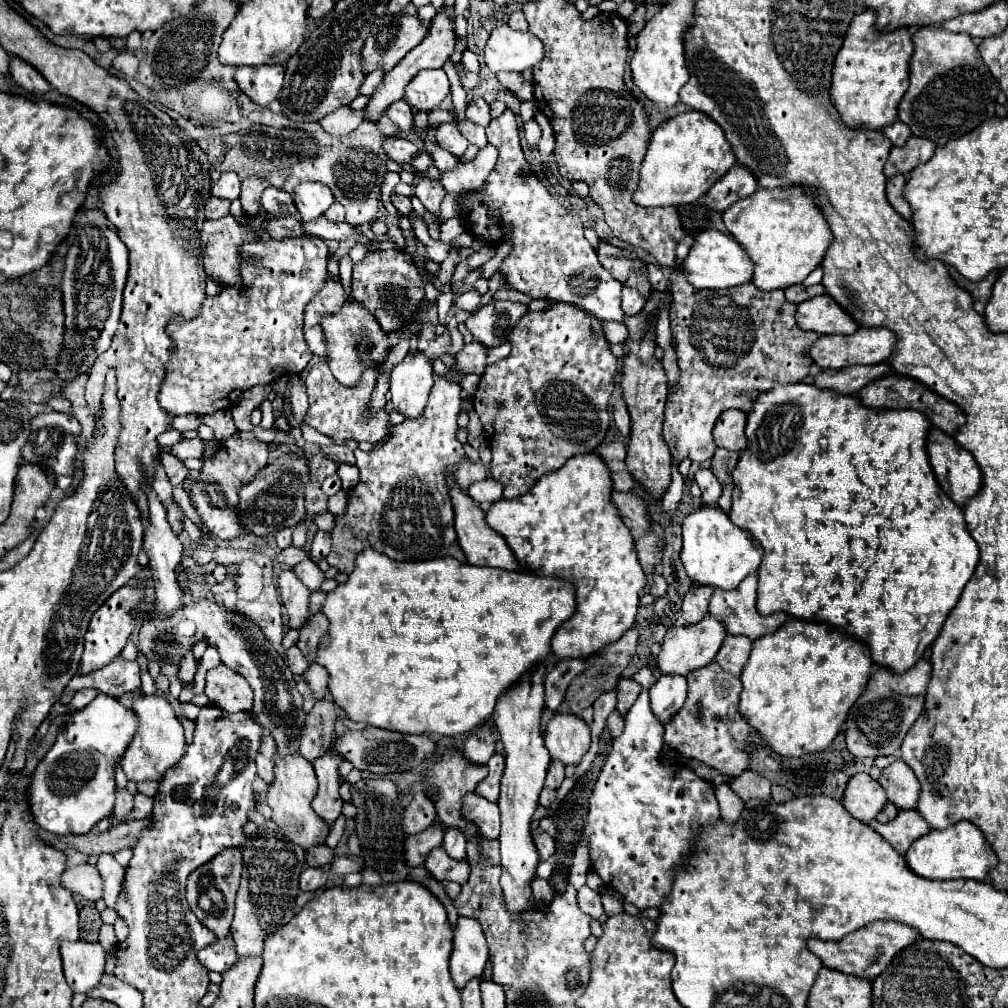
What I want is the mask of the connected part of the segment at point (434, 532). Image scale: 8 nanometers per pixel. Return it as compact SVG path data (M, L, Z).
M435 377L435 383L431 387L431 393L427 397L427 405L423 413L417 419L407 419L401 425L395 425L393 433L385 441L381 449L375 451L355 451L357 457L357 469L359 469L359 483L347 493L347 507L341 517L335 517L335 527L331 531L333 547L329 553L329 565L351 573L355 555L363 551L367 545L373 549L385 553L389 559L395 561L427 561L437 557L455 557L459 561L465 561L465 555L457 543L457 533L453 525L453 503L449 495L447 485L447 471L453 473L457 485L461 491L467 493L469 485L487 479L485 465L481 461L471 463L463 451L463 445L457 441L457 413L461 411L461 387L457 383L447 381L445 377Z

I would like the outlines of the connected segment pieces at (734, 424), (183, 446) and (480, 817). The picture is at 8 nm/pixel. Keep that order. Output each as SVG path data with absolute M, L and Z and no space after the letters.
M739 409L723 411L713 429L717 447L725 447L729 451L741 453L747 447L745 423L747 423L747 415L743 411L739 411Z
M195 437L195 439L185 439L185 441L179 441L175 445L169 447L169 453L175 455L177 459L187 459L187 457L195 457L195 459L201 459L205 455L205 441Z
M467 793L463 797L461 817L471 821L477 827L477 833L485 839L499 837L499 807L485 797L477 797L477 793Z

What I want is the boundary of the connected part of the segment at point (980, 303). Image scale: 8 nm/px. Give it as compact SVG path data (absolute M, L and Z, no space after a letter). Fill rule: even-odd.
M947 267L947 271L949 271L951 279L953 279L961 289L965 289L965 291L971 293L971 297L973 297L973 309L979 311L979 313L983 313L983 309L985 309L985 305L987 305L987 301L989 301L989 297L991 297L993 281L999 277L999 271L991 271L991 273L989 273L985 279L981 279L979 283L967 281L967 279L961 277L961 273L959 273L957 269L953 269L953 267Z

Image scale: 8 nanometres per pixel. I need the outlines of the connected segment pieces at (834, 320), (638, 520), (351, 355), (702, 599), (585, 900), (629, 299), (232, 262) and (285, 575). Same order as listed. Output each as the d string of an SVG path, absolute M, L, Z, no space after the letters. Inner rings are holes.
M827 295L803 301L795 313L795 319L803 331L815 331L821 335L851 335L857 331L855 321L851 321L843 309L837 309Z
M613 491L611 493L611 503L617 507L619 517L623 519L623 523L631 531L633 539L639 539L647 533L647 529L651 525L651 519L647 515L647 505L641 497L637 497L631 491L629 493Z
M345 301L339 311L323 317L321 329L327 343L327 365L333 377L343 385L357 385L363 369L367 369L371 361L383 361L391 349L387 333L383 333L381 325L375 321L375 315L357 301Z
M701 585L701 587L693 587L685 599L683 599L683 617L689 625L693 623L699 623L707 611L709 611L709 601L711 601L711 595L713 595L713 589L707 587L707 585Z
M587 885L577 891L577 903L579 903L581 911L587 913L593 919L599 919L603 915L603 905L601 905L599 893L593 891L593 889L589 889Z
M623 287L623 295L621 295L621 305L623 305L623 313L625 315L637 315L643 305L645 305L645 299L639 297L639 293L631 287Z
M225 215L221 219L205 219L199 239L205 273L221 285L237 285L241 265L237 249L243 241L257 241L259 235L245 231L235 217Z
M289 569L277 575L277 585L281 591L281 599L285 603L285 609L289 611L289 625L295 629L305 627L309 619L309 593L311 591Z

